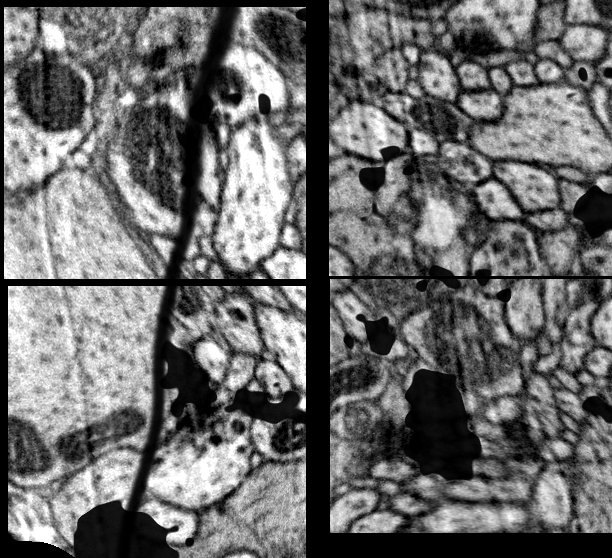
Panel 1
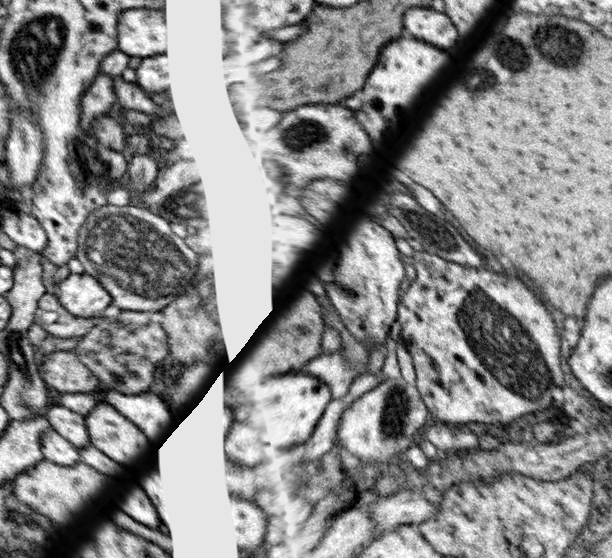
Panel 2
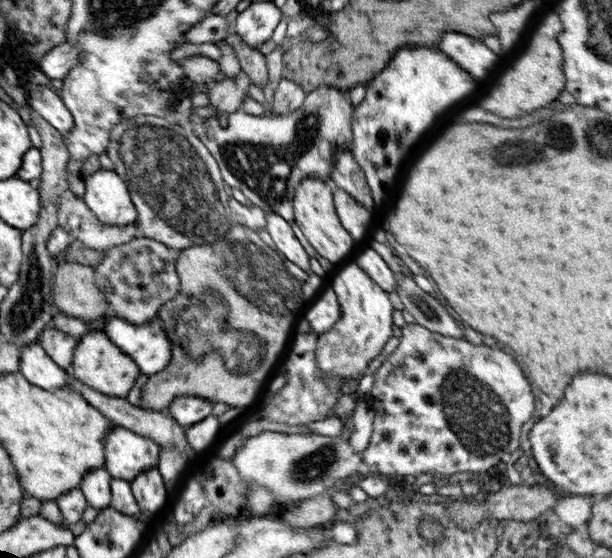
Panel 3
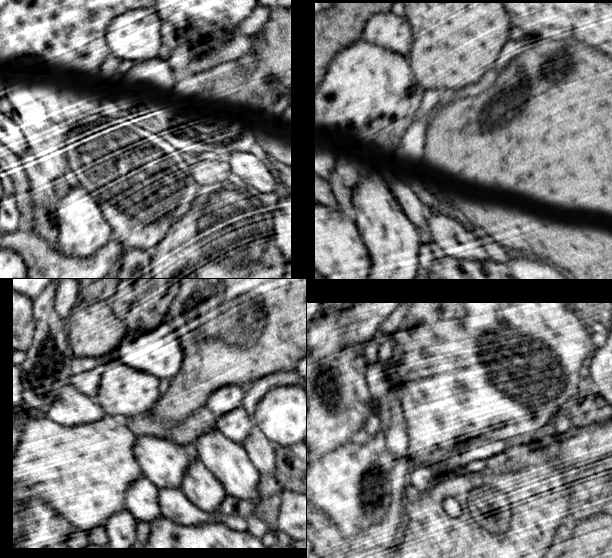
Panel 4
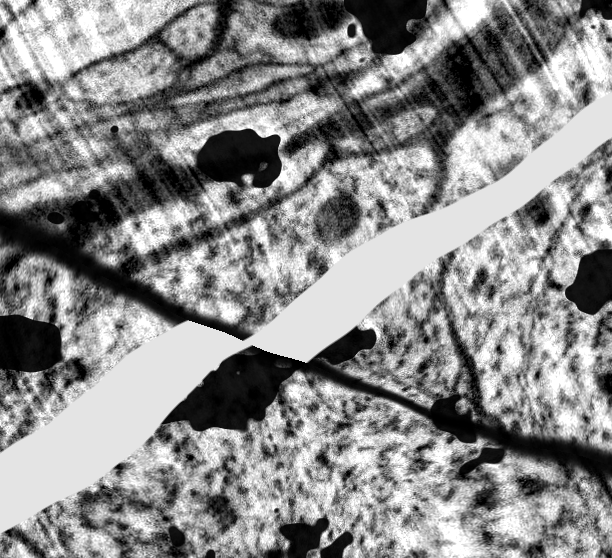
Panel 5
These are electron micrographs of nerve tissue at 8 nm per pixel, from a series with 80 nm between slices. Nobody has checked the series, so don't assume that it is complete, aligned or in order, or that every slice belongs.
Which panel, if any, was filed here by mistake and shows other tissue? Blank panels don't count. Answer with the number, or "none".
5

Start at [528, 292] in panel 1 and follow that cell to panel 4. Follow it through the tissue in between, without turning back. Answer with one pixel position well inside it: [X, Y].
[81, 228]

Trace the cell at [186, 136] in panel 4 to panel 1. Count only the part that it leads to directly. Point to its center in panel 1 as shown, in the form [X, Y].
[289, 427]

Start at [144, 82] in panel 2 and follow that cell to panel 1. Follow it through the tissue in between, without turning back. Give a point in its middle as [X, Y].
[338, 517]

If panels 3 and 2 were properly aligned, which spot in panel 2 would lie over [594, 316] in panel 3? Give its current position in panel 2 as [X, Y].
[605, 213]

